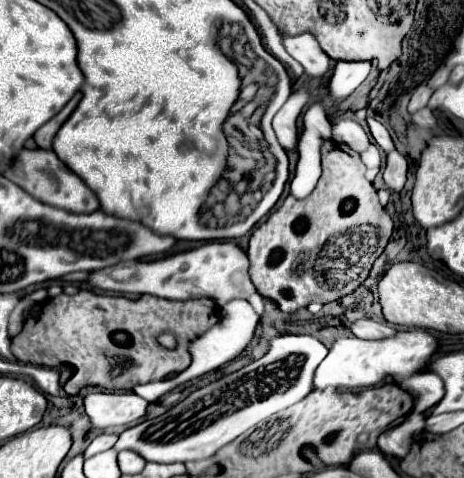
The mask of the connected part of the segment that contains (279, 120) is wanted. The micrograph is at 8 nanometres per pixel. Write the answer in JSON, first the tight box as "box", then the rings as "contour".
{"box":[274,90,308,150],"contour":[[[296,90],[290,100],[284,104],[284,108],[274,116],[274,132],[280,140],[280,144],[286,148],[286,150],[296,150],[298,146],[298,126],[296,126],[296,120],[302,112],[302,108],[306,106],[308,102],[308,92],[306,90]]]}

